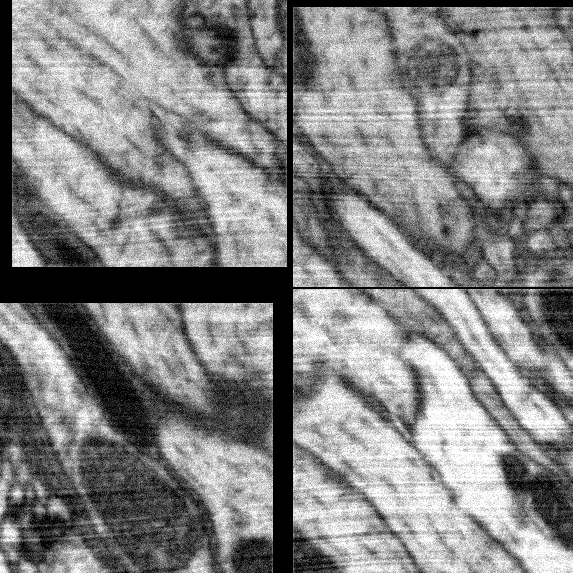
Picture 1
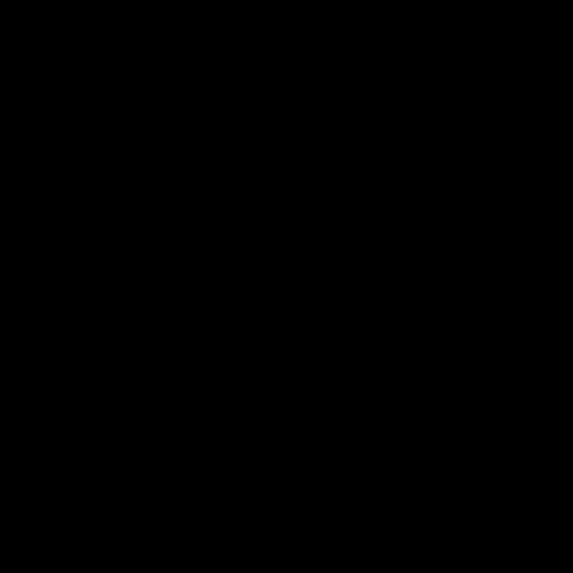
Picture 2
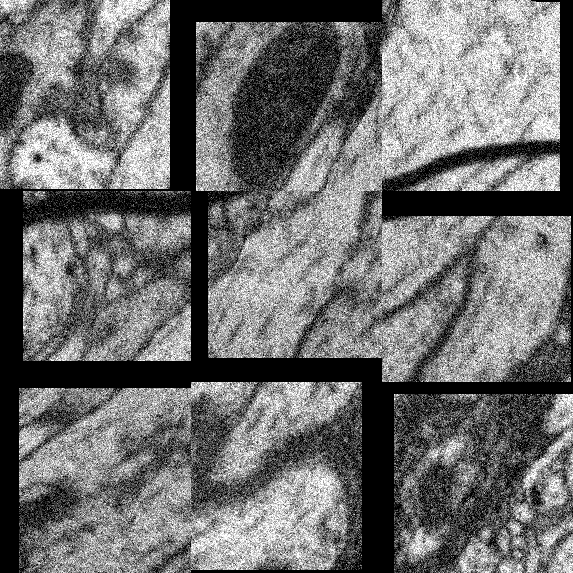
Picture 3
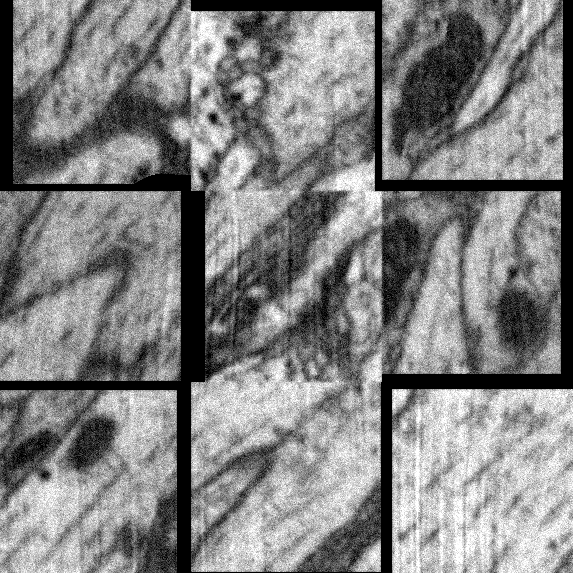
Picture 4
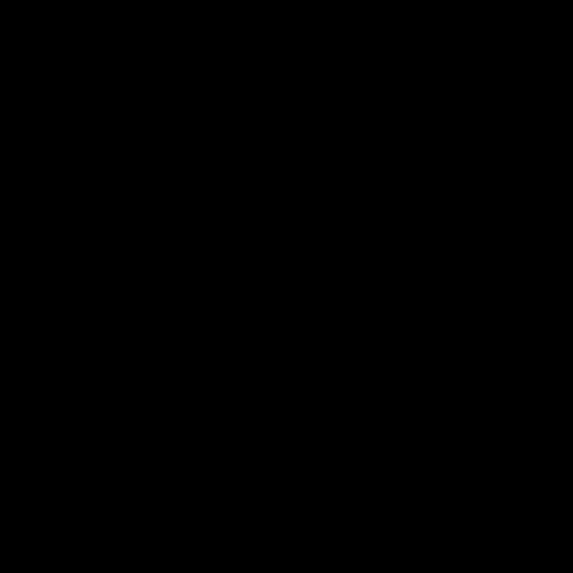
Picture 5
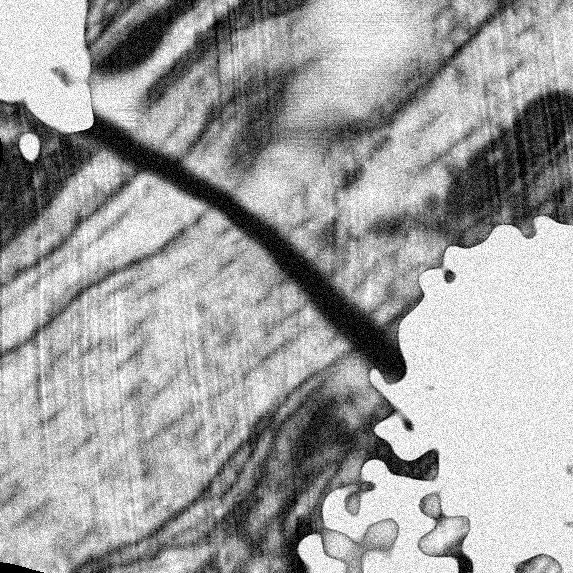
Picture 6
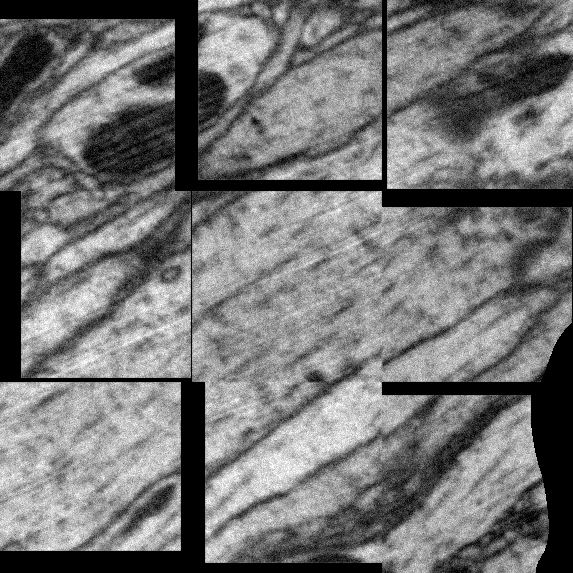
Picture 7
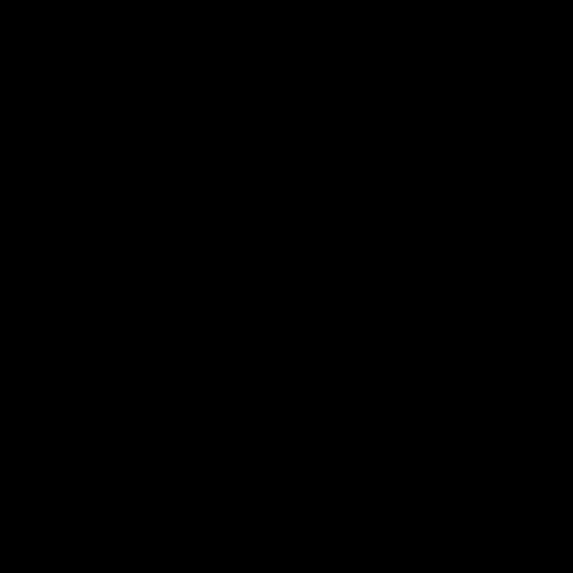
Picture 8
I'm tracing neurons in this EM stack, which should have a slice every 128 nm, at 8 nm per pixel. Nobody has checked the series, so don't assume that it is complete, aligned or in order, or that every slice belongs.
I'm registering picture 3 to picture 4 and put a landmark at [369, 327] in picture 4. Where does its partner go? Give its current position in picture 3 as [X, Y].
[541, 528]

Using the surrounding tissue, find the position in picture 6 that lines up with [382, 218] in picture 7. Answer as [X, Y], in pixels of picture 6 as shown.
[372, 253]

